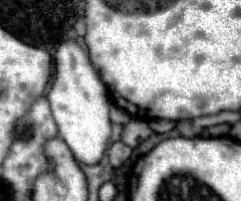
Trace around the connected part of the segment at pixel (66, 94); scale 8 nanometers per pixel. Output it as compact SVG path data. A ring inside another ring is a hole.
M69 39L61 41L59 47L55 49L53 59L55 59L55 73L47 99L51 103L51 111L59 127L59 137L67 143L77 163L95 165L101 161L107 149L107 141L111 137L109 109L113 99L103 81L99 79L99 73L93 69L87 51L79 43Z

